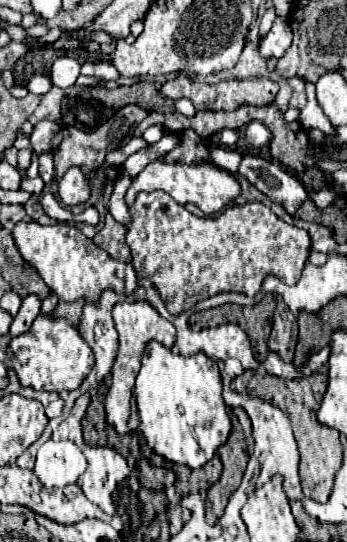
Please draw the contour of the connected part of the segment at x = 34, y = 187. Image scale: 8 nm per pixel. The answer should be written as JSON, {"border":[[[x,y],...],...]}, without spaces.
{"border":[[[37,176],[37,178],[23,178],[23,184],[21,184],[21,190],[25,190],[25,192],[29,192],[29,194],[41,194],[43,192],[43,180],[41,180],[41,176]]]}

